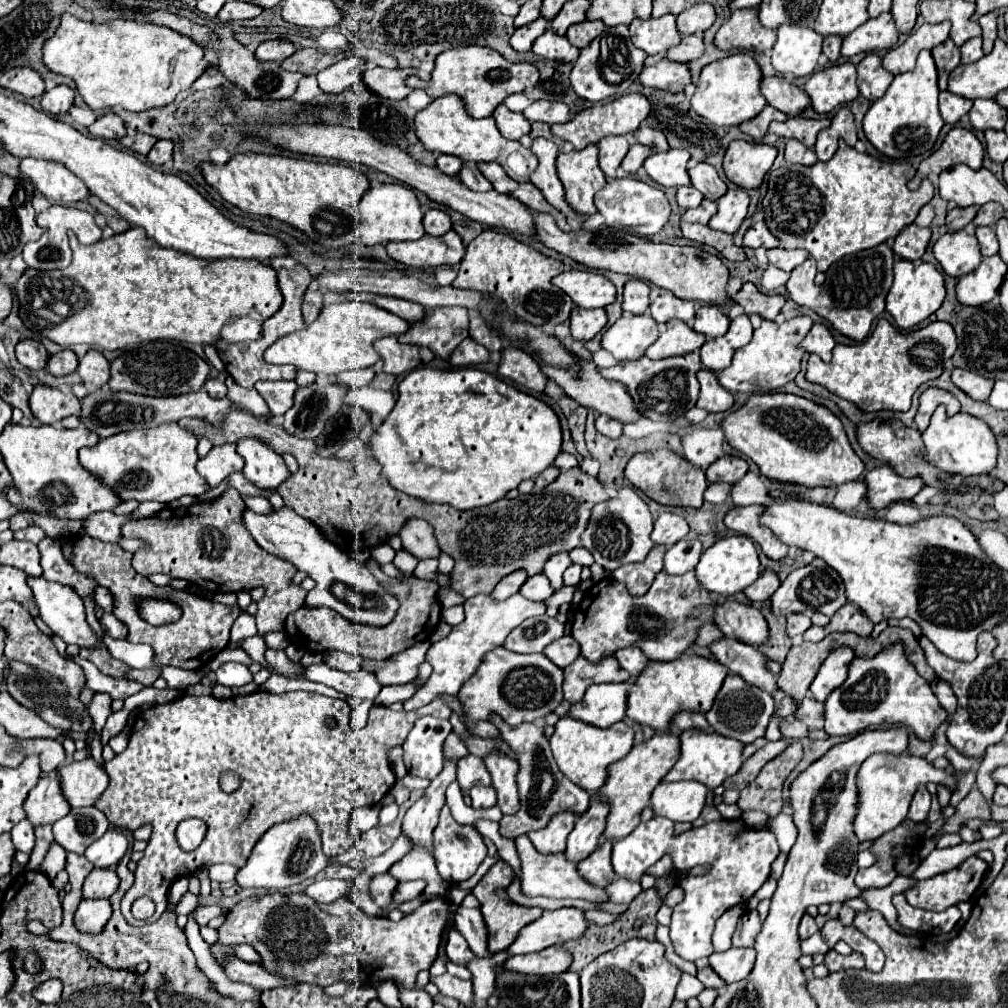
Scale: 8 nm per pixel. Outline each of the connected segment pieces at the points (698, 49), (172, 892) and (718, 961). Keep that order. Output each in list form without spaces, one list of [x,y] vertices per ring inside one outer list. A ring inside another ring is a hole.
[[[686,35],[682,37],[680,45],[668,49],[668,59],[670,61],[680,61],[680,63],[690,63],[698,57],[702,57],[704,53],[704,43],[702,43],[702,37],[698,35]]]
[[[189,876],[180,877],[172,883],[168,894],[168,904],[178,904],[181,897],[188,891]]]
[[[730,947],[724,953],[712,953],[710,955],[710,967],[726,981],[726,983],[734,983],[744,979],[754,965],[754,957],[756,951],[754,949],[738,949],[738,947]]]

